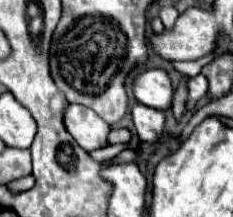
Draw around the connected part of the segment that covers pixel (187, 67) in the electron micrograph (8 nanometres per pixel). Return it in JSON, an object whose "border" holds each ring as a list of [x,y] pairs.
{"border":[[[211,53],[210,55],[200,58],[195,61],[185,61],[185,62],[175,61],[175,62],[173,62],[173,67],[177,71],[185,74],[186,76],[194,77],[194,76],[197,76],[198,74],[200,74],[202,68],[205,65],[212,62],[213,59],[214,59],[214,53]]]}

